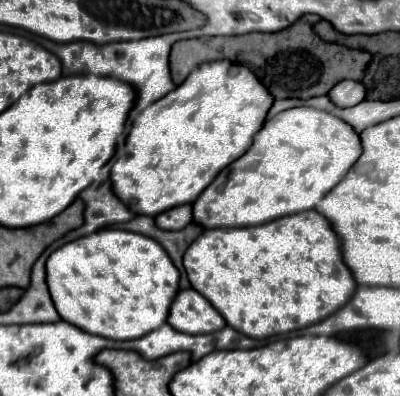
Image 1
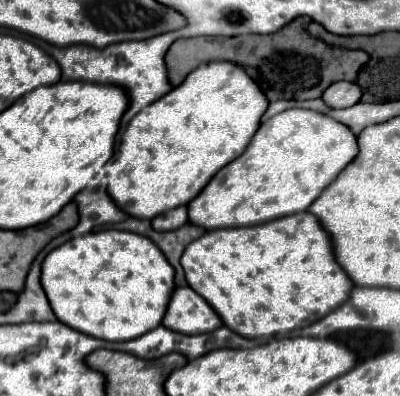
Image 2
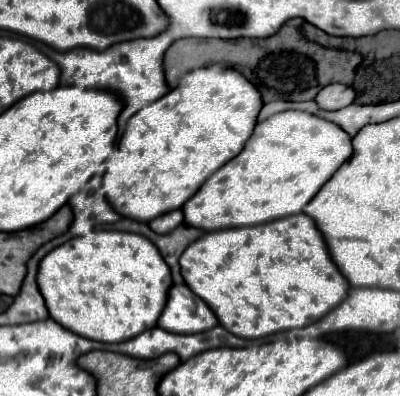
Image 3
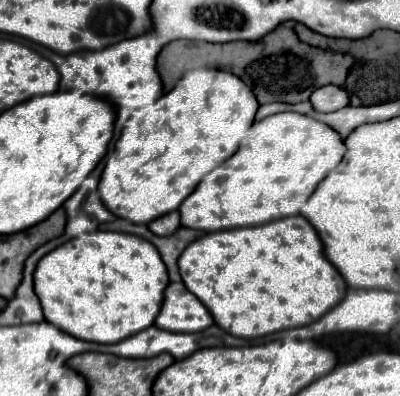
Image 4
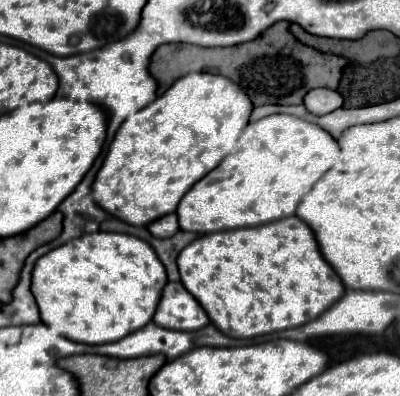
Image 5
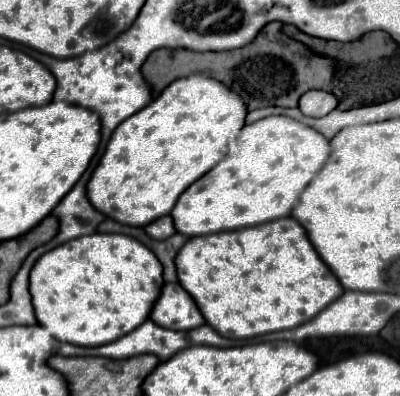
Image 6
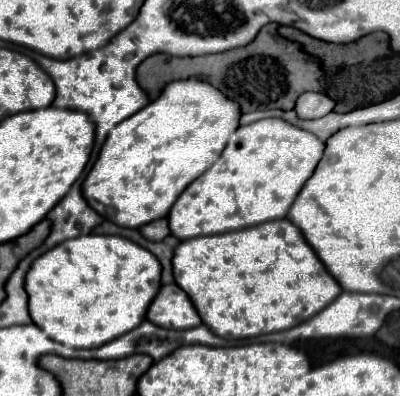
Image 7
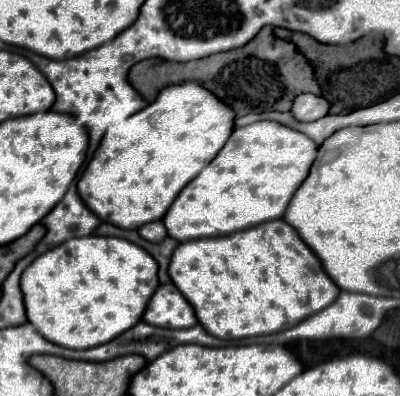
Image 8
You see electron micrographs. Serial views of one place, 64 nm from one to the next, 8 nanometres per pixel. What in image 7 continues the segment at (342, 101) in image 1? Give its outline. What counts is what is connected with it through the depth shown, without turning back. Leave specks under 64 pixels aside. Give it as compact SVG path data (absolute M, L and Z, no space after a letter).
M304 92L298 98L294 110L298 112L300 118L320 118L334 110L334 100L320 92Z

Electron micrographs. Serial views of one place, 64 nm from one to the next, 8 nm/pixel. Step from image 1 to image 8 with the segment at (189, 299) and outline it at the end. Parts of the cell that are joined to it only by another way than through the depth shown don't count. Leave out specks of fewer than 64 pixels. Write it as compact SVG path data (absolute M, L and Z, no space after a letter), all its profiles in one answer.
M162 284L156 290L142 320L160 328L192 328L198 324L192 306L174 284Z

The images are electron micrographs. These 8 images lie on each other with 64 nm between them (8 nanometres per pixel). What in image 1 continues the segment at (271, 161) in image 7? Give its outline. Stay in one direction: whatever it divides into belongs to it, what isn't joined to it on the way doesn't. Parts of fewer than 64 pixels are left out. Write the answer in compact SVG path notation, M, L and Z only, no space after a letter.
M290 108L274 118L266 120L262 130L254 136L252 146L240 160L232 162L224 168L216 180L198 196L192 204L194 222L204 228L222 228L222 226L256 226L280 216L312 210L342 178L348 174L352 164L362 154L362 140L358 132L346 124L344 120L336 118L330 112L318 108Z

